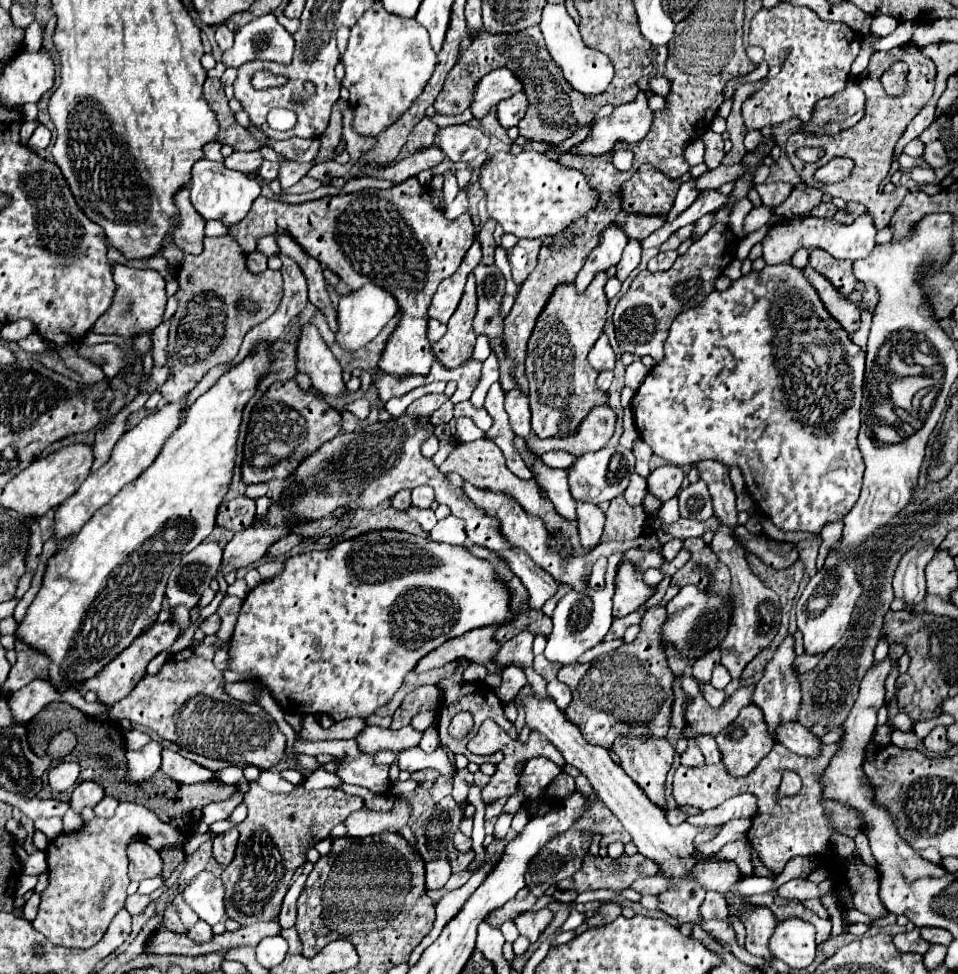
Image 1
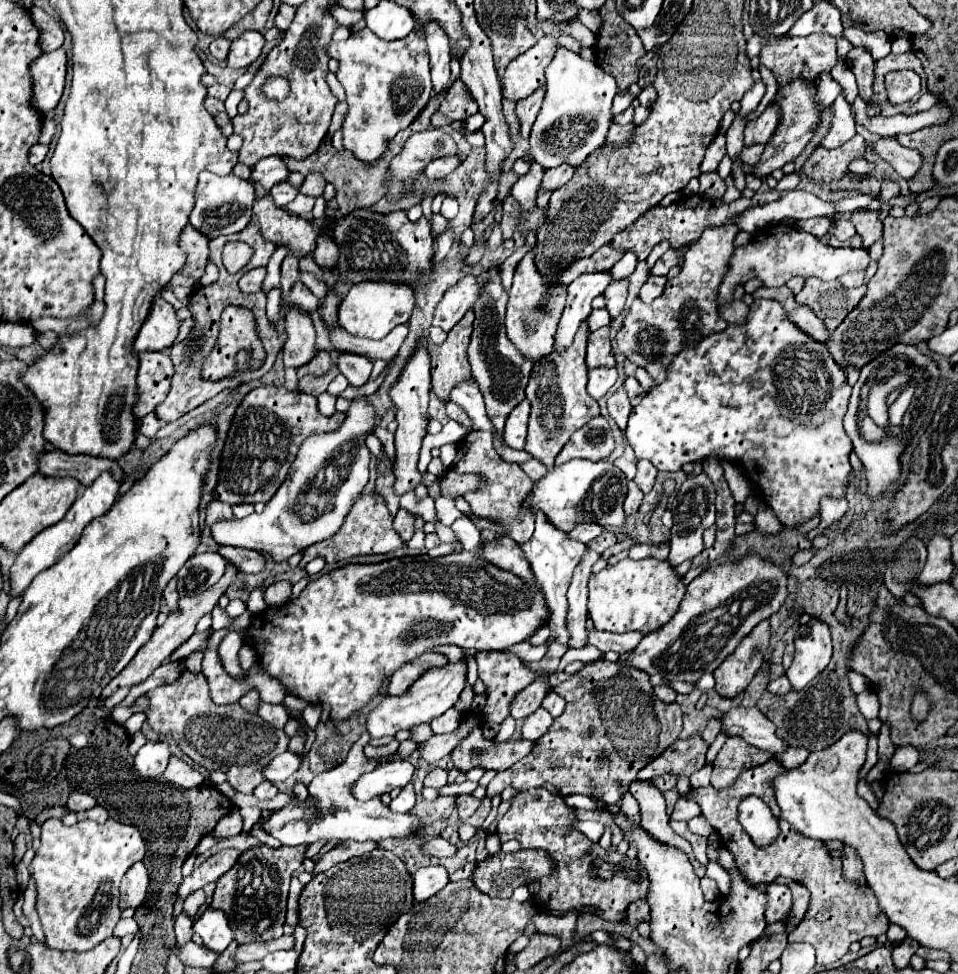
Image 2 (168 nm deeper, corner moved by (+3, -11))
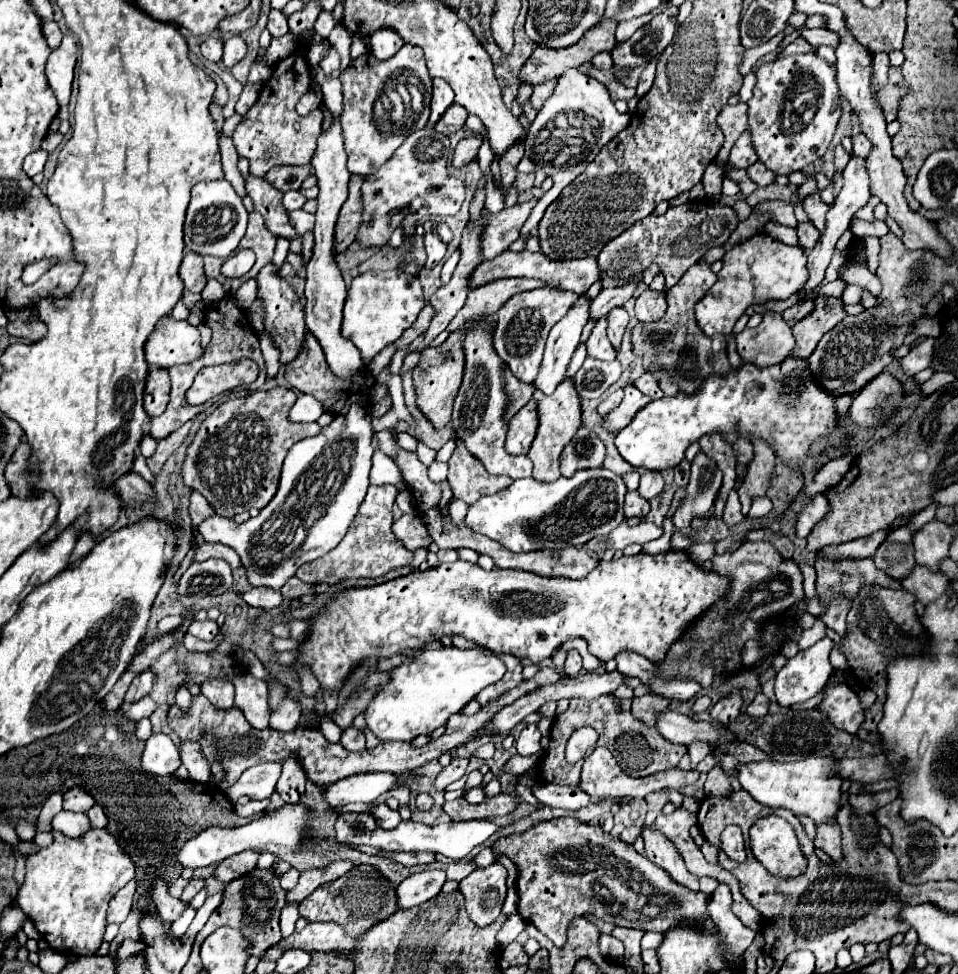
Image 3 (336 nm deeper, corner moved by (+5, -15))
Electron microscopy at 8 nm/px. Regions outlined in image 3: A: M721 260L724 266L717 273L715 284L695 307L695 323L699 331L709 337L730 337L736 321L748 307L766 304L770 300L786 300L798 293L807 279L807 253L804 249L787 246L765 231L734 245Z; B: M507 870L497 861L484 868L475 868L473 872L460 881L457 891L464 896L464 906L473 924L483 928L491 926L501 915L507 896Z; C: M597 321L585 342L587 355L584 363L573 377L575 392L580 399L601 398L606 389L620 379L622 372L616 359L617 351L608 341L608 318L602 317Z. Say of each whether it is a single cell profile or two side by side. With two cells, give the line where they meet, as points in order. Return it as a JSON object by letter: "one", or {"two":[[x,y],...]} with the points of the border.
{"A":"one","B":"one","C":{"two":[[587,355],[589,354],[599,359],[616,360]]}}

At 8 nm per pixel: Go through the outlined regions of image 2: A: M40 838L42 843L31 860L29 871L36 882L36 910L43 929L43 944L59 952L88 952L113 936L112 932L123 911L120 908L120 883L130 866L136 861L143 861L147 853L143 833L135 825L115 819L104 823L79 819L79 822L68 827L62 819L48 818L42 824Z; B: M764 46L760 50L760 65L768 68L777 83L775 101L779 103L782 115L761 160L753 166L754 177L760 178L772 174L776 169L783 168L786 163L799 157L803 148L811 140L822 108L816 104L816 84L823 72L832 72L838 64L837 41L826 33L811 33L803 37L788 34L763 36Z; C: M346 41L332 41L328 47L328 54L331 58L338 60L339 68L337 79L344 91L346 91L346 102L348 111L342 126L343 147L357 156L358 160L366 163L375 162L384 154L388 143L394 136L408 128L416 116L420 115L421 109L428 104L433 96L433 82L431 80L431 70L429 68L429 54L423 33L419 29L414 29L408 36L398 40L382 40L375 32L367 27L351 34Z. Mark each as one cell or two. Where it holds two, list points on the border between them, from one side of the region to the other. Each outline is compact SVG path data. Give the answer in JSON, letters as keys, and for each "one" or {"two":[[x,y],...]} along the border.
{"A":"one","B":{"two":[[815,87],[806,85],[802,81],[795,81],[787,84],[778,92]]},"C":"one"}

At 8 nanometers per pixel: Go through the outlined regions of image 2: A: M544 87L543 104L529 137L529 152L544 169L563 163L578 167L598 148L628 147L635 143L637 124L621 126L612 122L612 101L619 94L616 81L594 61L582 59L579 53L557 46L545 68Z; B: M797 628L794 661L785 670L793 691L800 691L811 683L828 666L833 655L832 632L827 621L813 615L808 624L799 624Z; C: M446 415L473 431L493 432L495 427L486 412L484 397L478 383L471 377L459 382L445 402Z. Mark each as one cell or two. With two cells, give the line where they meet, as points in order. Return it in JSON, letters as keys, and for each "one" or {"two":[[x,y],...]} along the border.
{"A":{"two":[[613,123],[604,134],[603,141],[600,144],[602,147]]},"B":"one","C":{"two":[[449,400],[455,403],[468,416],[473,423],[473,428]]}}

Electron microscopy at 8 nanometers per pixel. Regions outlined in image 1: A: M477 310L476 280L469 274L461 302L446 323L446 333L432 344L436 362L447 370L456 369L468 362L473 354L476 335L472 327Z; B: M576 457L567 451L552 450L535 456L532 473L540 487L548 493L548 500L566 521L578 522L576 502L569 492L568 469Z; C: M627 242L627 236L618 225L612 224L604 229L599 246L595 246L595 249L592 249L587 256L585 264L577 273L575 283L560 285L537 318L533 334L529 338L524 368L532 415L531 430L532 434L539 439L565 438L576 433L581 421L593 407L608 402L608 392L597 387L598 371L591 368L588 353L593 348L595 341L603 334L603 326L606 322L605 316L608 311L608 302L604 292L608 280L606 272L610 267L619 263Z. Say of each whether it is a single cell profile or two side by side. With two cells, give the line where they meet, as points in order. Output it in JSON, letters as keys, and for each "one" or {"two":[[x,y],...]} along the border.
{"A":"one","B":{"two":[[540,456],[540,460],[551,468],[567,470]]},"C":{"two":[[605,272],[599,272],[582,293],[576,290],[574,284]]}}

